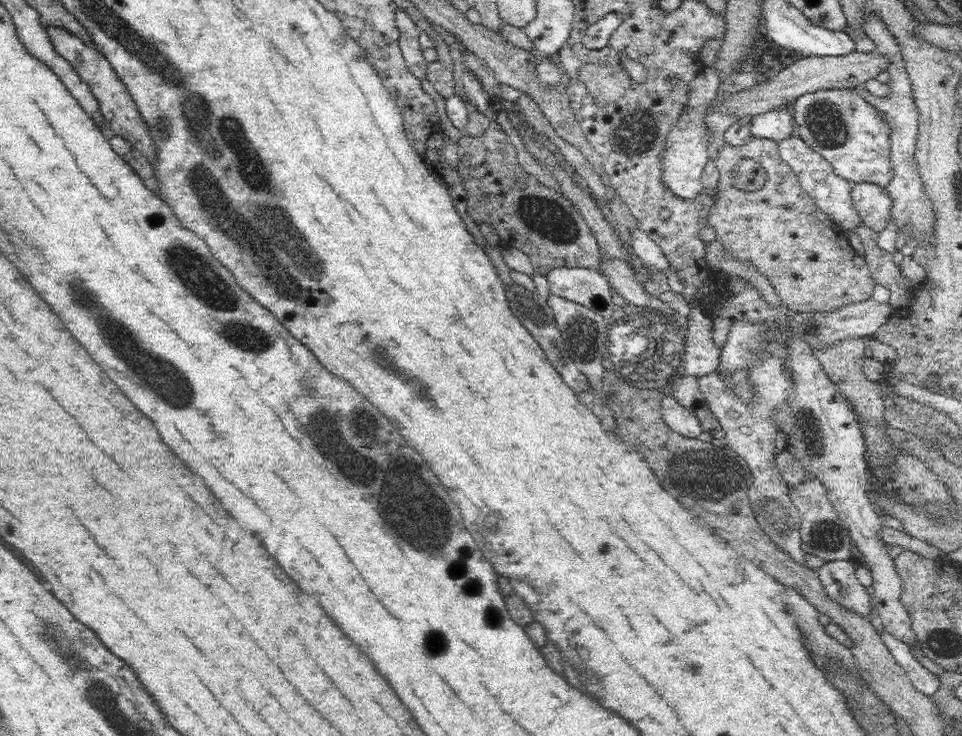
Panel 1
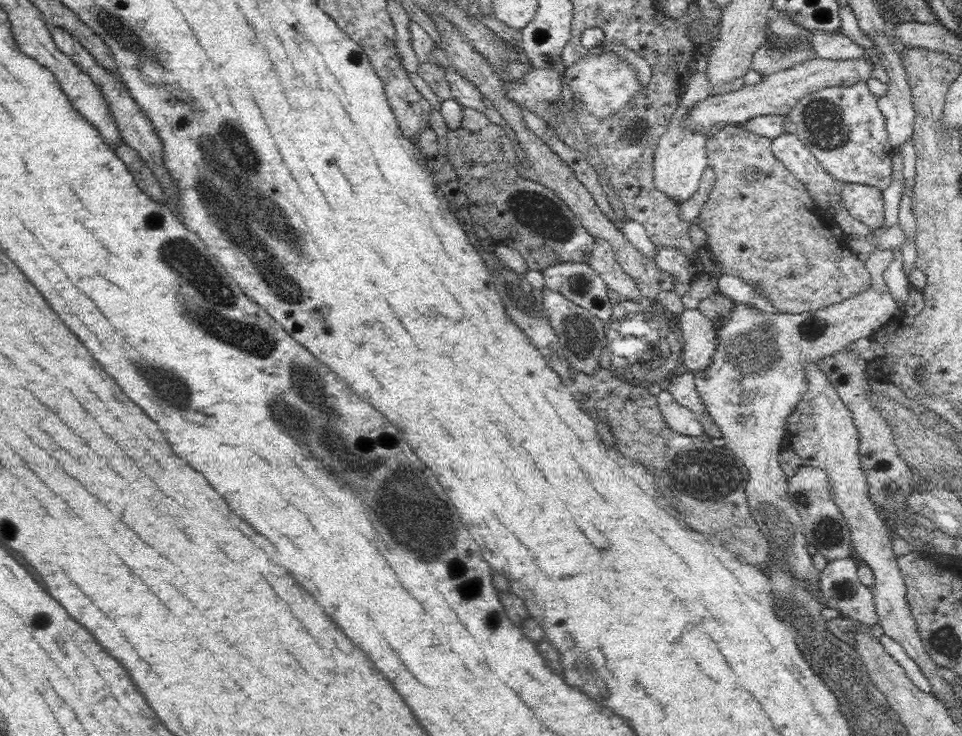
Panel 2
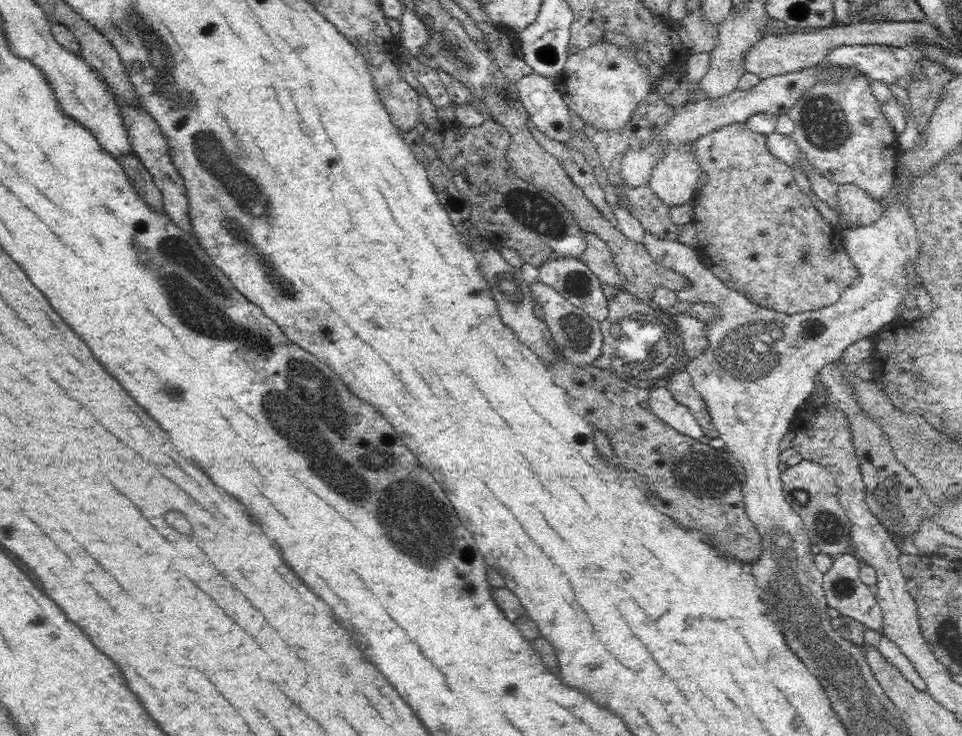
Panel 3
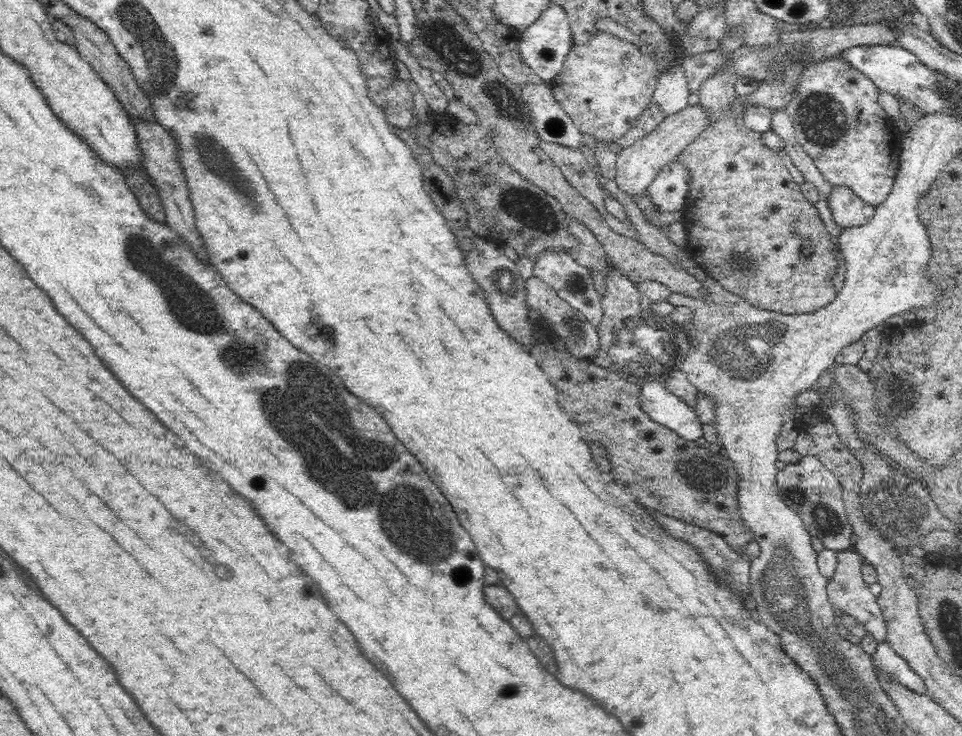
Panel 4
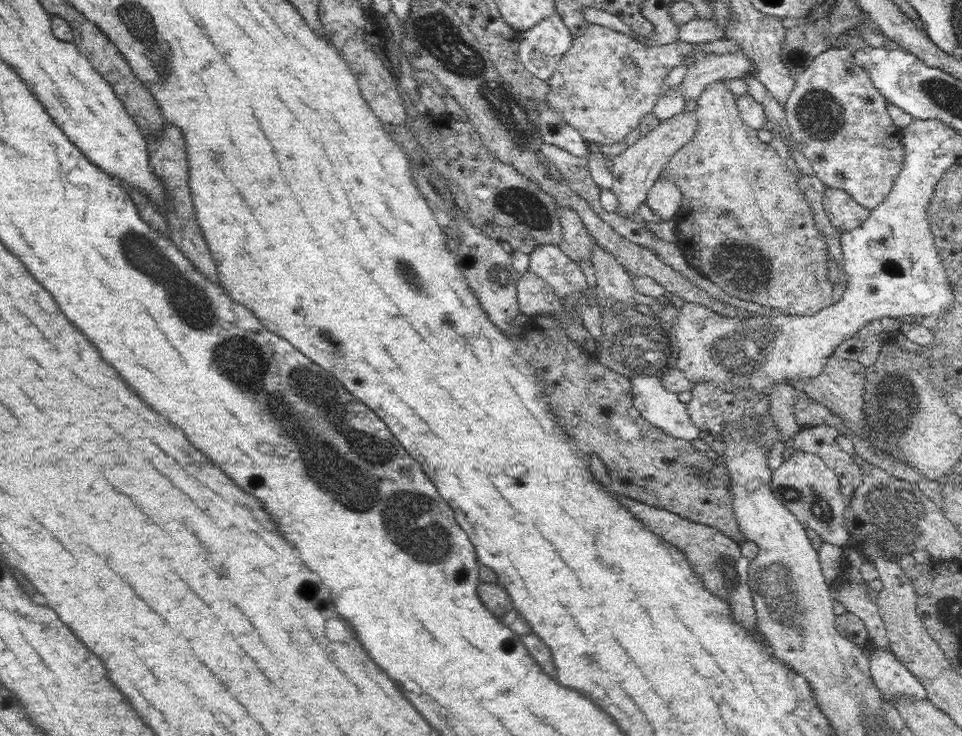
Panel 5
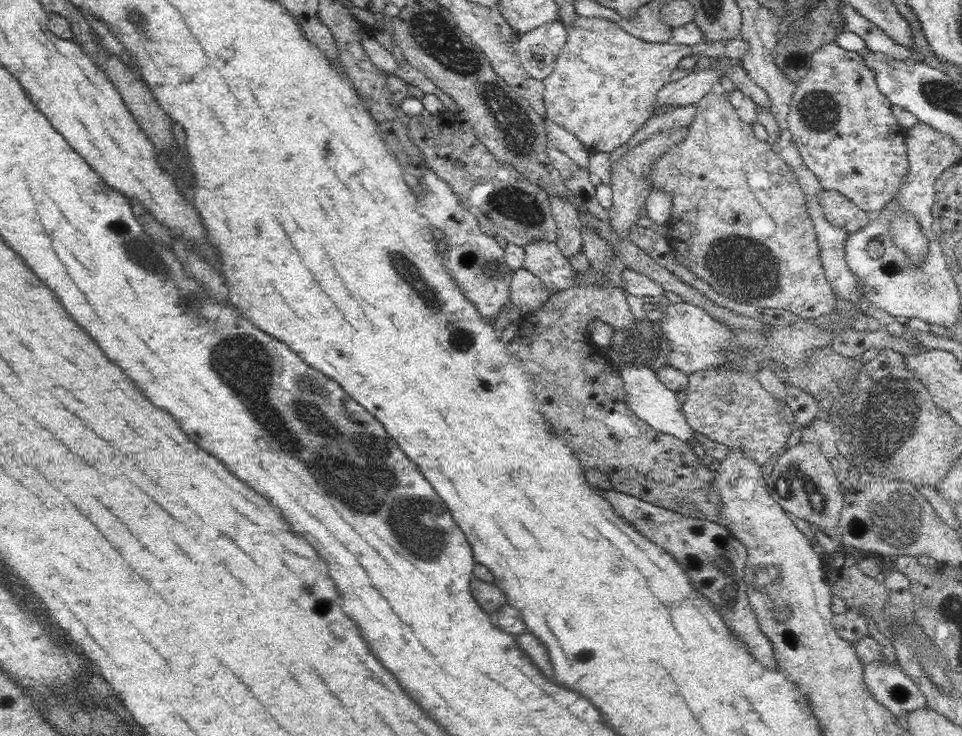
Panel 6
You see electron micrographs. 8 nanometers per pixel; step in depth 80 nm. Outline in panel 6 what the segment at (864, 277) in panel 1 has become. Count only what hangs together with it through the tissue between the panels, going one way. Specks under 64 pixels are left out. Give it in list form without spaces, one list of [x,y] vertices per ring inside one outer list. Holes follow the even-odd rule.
[[[711,91],[695,105],[696,115],[690,123],[686,136],[671,149],[662,153],[652,165],[649,174],[651,190],[659,188],[673,194],[672,212],[667,224],[664,226],[666,238],[670,241],[676,260],[693,272],[698,278],[710,284],[710,286],[726,298],[732,298],[742,302],[744,306],[760,306],[760,308],[784,308],[790,310],[794,315],[804,320],[818,319],[827,312],[836,310],[836,296],[826,278],[821,261],[820,247],[817,243],[817,236],[811,215],[807,210],[807,198],[801,189],[797,176],[790,170],[785,160],[772,148],[770,140],[759,139],[751,127],[744,124],[732,106],[727,93],[716,94]]]

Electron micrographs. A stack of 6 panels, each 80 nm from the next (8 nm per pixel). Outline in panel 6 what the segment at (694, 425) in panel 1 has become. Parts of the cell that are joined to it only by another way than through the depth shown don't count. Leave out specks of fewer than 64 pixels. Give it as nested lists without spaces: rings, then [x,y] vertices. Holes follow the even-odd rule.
[[[636,361],[632,366],[622,368],[622,381],[624,381],[624,391],[626,391],[626,402],[629,409],[636,416],[647,422],[658,433],[666,433],[680,440],[690,441],[694,438],[693,428],[688,424],[683,413],[682,403],[676,398],[676,391],[666,387],[655,374],[656,368],[645,367],[641,361]]]

